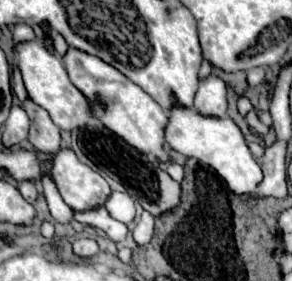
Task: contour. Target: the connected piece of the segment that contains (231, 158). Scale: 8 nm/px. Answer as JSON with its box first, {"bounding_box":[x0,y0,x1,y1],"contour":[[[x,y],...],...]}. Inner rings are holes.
{"bounding_box":[164,102,262,196],"contour":[[[176,102],[176,104],[172,104],[172,108],[168,112],[168,124],[164,128],[164,140],[172,150],[176,150],[184,156],[196,158],[202,164],[212,166],[228,182],[228,186],[234,194],[260,196],[256,190],[256,186],[262,180],[260,164],[250,154],[246,140],[244,140],[240,128],[236,126],[236,122],[232,118],[228,118],[228,116],[224,116],[224,118],[202,116],[198,110],[186,108],[186,106]]]}

